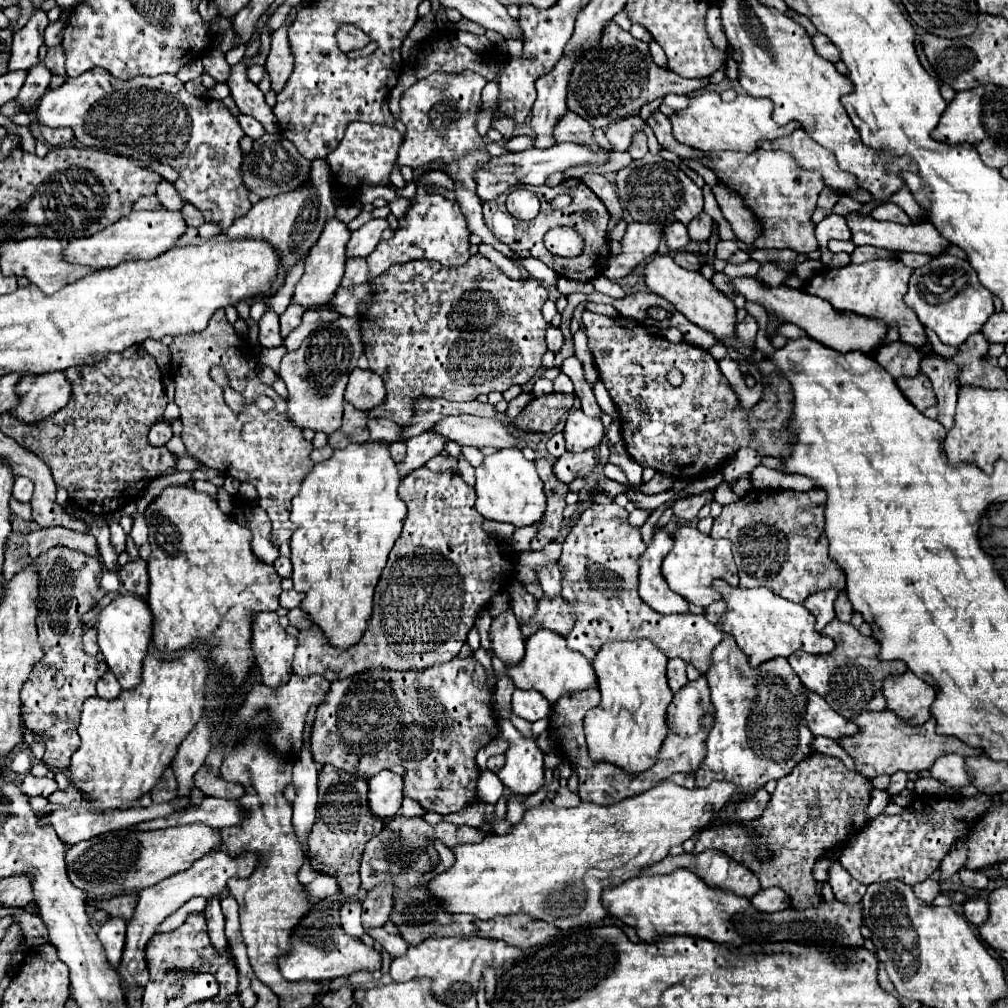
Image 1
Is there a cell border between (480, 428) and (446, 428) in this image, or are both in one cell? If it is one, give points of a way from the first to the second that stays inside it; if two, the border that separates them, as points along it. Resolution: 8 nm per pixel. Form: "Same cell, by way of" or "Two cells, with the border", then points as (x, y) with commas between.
Same cell, by way of (463, 430)

